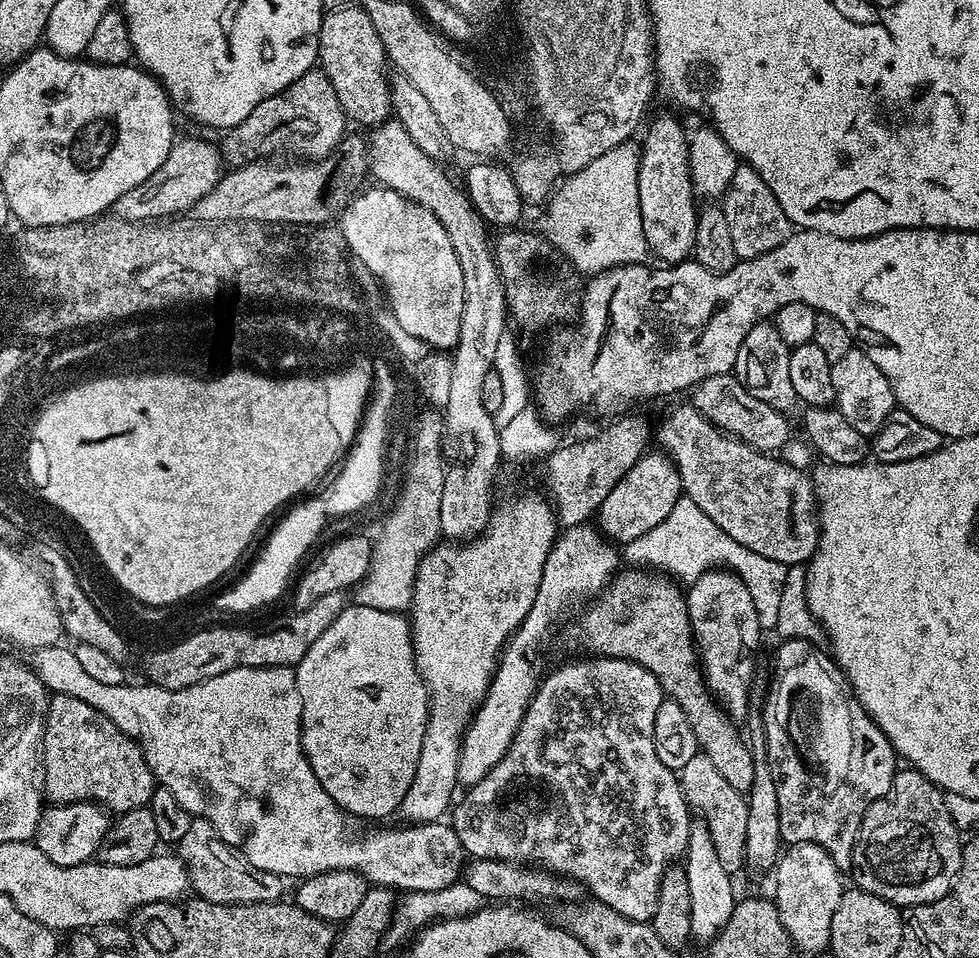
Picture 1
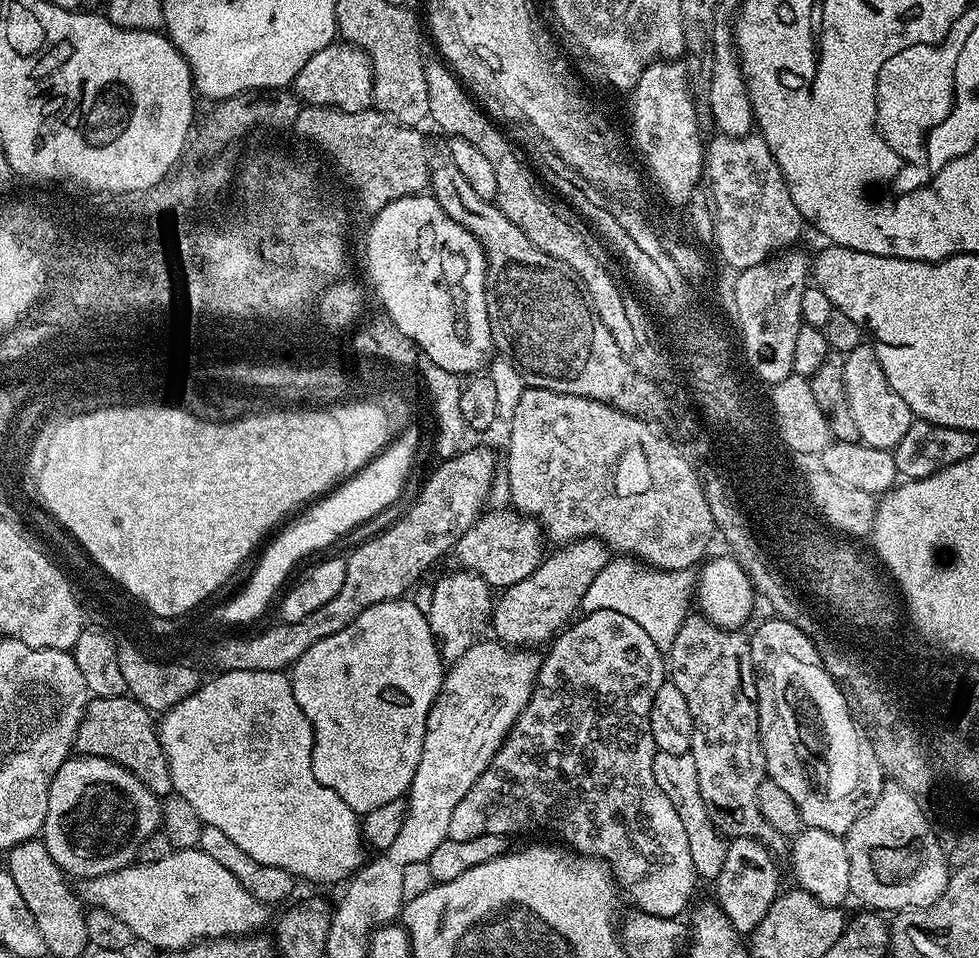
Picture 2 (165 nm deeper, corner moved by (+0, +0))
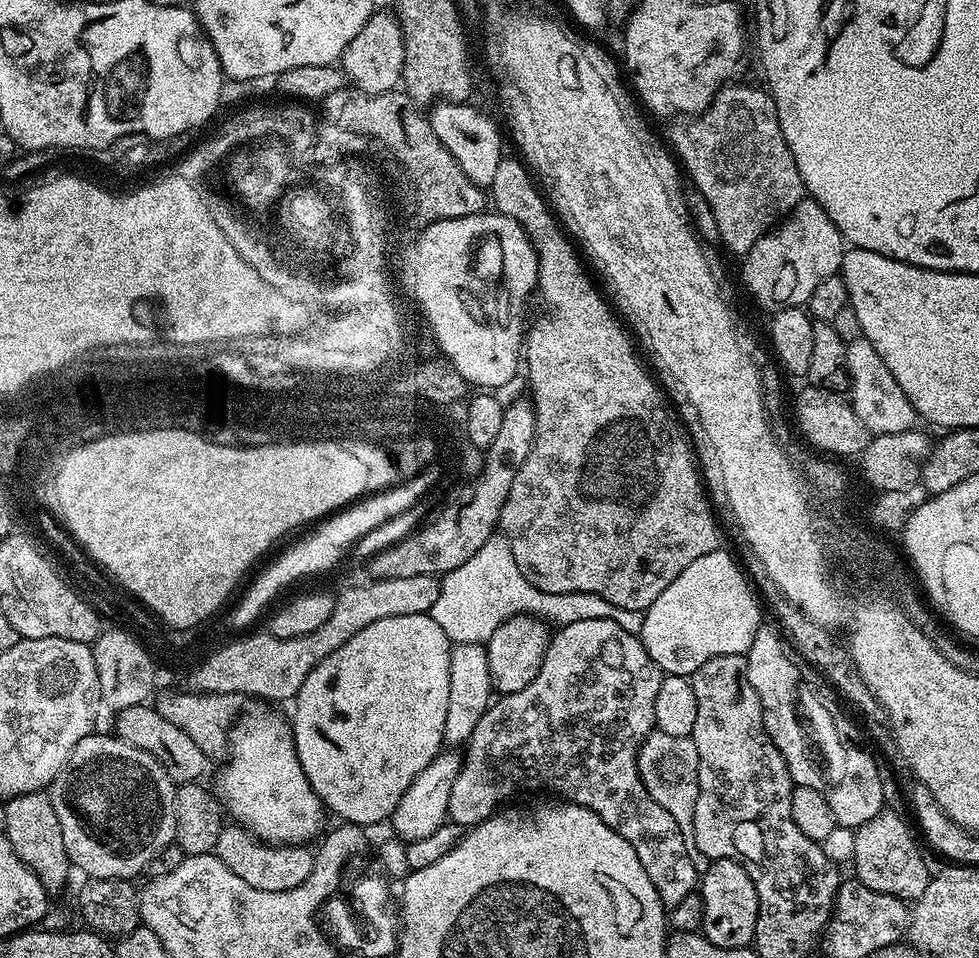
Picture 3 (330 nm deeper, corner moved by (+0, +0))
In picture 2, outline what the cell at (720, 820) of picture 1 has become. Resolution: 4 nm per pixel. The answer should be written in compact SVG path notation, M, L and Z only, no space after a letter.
M657 751L654 758L654 782L662 789L662 794L670 798L682 827L686 830L686 839L690 846L690 859L694 862L694 870L701 881L714 882L718 874L722 874L722 862L726 862L728 844L725 837L714 826L706 806L702 802L702 794L698 790L698 769L694 767L691 752L686 754L666 754Z

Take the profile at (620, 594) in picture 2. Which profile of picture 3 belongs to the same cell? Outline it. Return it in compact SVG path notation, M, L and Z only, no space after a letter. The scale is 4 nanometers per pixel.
M494 534L486 538L482 550L478 550L474 558L462 562L458 570L443 573L438 598L430 614L434 622L442 626L442 634L446 634L446 638L452 641L453 645L484 644L494 634L494 630L498 630L503 620L525 614L537 617L552 626L586 622L590 618L606 618L618 622L622 630L635 633L639 633L644 621L641 613L622 610L606 602L606 598L598 594L575 592L547 596L542 590L526 582L522 570L518 570L518 562L514 562L514 554L508 548L508 539L503 534Z

